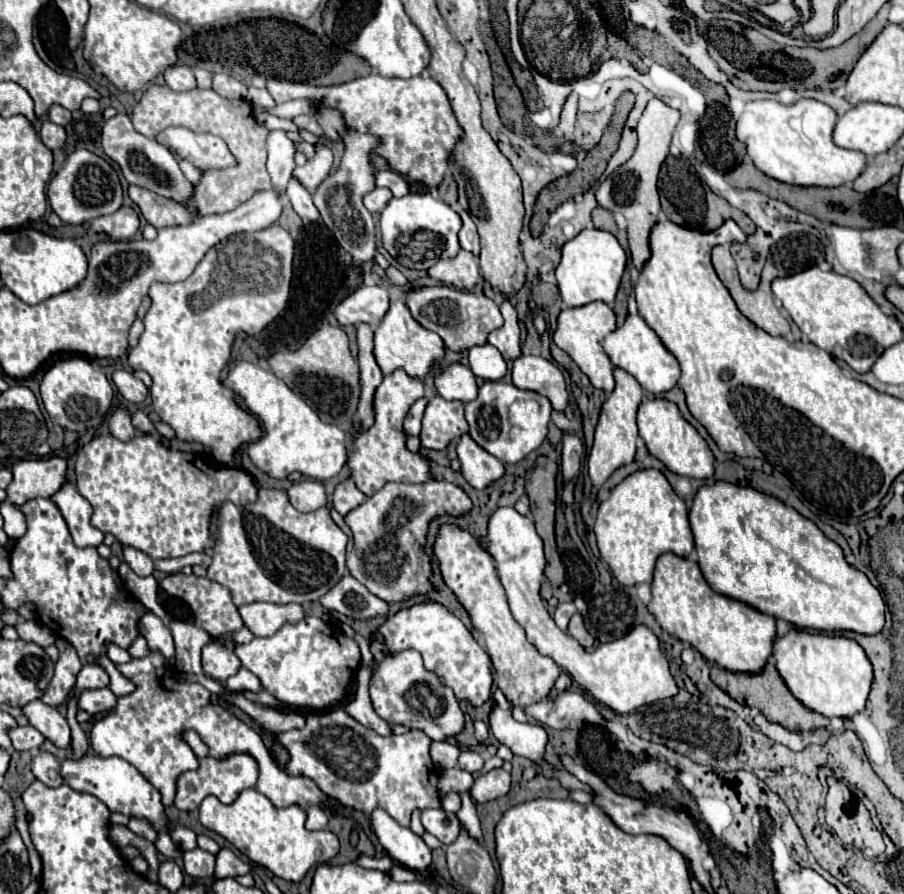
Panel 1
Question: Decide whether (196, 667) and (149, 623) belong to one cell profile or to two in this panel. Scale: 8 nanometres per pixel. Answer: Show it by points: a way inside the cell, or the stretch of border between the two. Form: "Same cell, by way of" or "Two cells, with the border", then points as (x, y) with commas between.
Two cells, with the border (166, 621), (168, 629), (172, 632), (175, 643), (175, 662), (173, 665)

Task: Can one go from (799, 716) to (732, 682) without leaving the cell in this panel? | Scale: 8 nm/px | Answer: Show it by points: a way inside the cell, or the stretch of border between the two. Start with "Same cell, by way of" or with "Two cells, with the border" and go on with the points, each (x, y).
Same cell, by way of (767, 697)

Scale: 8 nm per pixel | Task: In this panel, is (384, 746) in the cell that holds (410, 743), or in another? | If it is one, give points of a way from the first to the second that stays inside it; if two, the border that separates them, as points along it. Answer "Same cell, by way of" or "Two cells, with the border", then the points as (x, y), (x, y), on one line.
Same cell, by way of (406, 752)

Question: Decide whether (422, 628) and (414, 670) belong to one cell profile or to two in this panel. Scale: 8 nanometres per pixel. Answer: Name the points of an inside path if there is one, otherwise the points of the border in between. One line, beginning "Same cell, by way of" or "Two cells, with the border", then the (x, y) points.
Two cells, with the border (391, 654), (400, 654), (405, 650), (418, 651), (423, 659), (425, 670), (436, 675), (442, 685), (448, 686), (456, 696), (457, 702), (462, 704)

